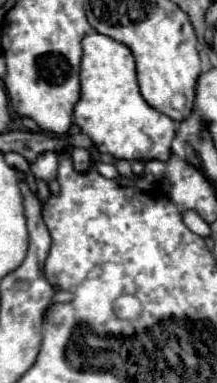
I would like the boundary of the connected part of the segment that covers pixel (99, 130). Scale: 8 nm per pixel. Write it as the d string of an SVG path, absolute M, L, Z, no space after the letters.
M97 31L83 39L81 59L81 99L75 105L73 121L83 133L91 137L99 153L109 153L115 159L127 161L167 161L171 155L171 139L175 137L175 123L147 105L141 97L133 53L127 45L113 41Z

